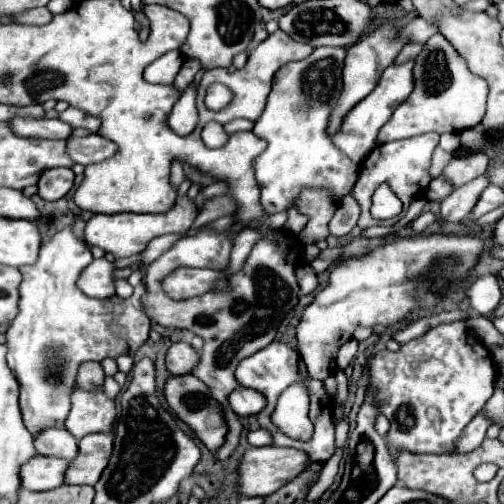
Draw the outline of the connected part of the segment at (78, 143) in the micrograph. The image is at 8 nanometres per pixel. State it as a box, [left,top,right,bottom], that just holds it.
[66,134,116,166]

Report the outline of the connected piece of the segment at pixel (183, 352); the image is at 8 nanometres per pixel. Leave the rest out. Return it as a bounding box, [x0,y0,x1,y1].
[166,342,198,376]

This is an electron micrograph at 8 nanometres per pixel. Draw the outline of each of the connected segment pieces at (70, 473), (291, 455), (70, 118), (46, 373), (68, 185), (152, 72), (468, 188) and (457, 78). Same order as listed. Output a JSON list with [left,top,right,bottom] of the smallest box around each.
[[66,434,112,486],[236,446,306,496],[60,108,100,132],[6,226,150,436],[38,168,74,202],[144,50,182,84],[440,172,490,222],[378,34,488,144]]

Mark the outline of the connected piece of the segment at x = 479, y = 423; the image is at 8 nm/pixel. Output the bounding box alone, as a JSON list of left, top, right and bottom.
[456,410,492,452]

